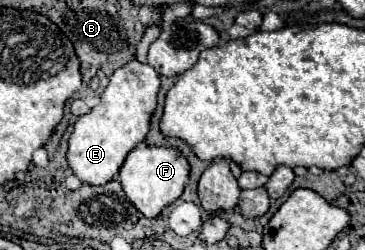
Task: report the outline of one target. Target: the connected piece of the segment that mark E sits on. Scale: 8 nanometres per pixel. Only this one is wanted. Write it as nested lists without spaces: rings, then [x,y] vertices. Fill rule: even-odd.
[[[136,59],[128,61],[124,67],[116,69],[108,87],[102,93],[100,105],[96,105],[90,113],[78,117],[74,123],[74,131],[68,139],[66,161],[72,173],[86,185],[104,185],[112,181],[126,155],[144,141],[148,133],[148,121],[152,111],[156,109],[156,95],[160,89],[158,73]]]

